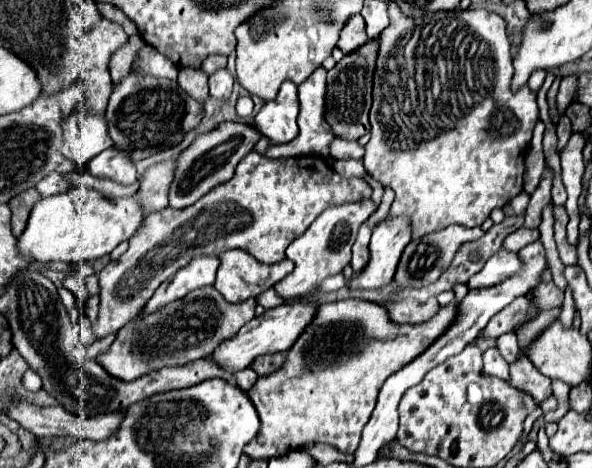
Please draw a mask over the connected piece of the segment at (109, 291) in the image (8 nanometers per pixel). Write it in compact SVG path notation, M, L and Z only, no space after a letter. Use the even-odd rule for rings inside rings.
M249 152L227 184L213 188L193 206L183 210L165 208L163 212L149 214L139 236L129 240L129 250L99 272L101 304L97 322L93 324L95 340L103 340L123 328L127 320L139 316L143 304L147 304L159 284L187 266L195 256L221 254L239 248L263 264L277 264L285 258L287 244L301 236L319 212L327 206L349 204L363 198L371 198L371 186L365 180L339 176L329 162L319 156L267 160L263 154ZM161 246L169 246L171 254L167 262L157 264L155 258L161 254L155 254L155 250Z

